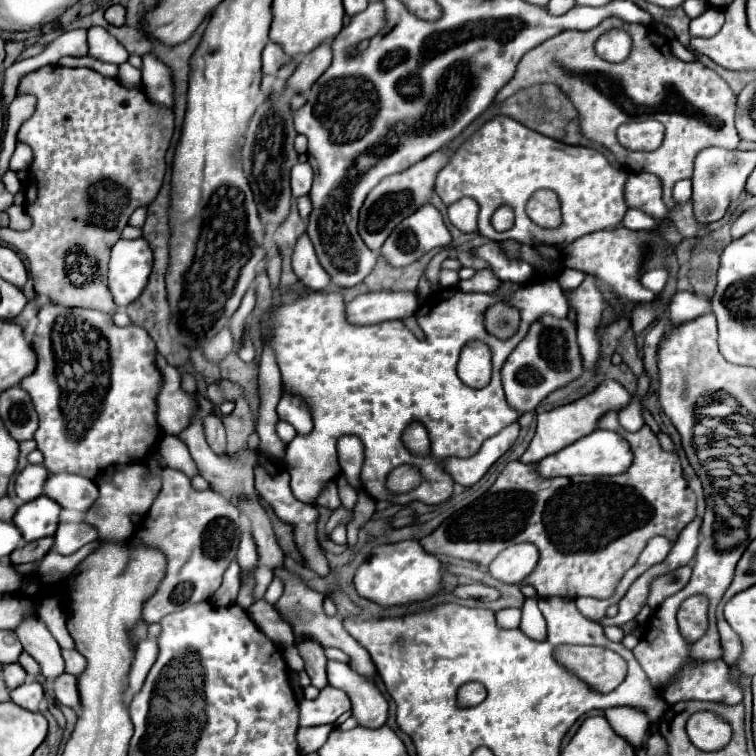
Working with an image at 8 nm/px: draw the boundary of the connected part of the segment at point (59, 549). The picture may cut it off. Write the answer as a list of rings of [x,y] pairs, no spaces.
[[[61,522],[57,532],[55,532],[53,550],[57,554],[69,556],[69,554],[75,554],[79,548],[83,548],[85,544],[95,542],[97,538],[99,538],[97,530],[93,526],[87,526],[85,522],[79,522],[79,524]]]

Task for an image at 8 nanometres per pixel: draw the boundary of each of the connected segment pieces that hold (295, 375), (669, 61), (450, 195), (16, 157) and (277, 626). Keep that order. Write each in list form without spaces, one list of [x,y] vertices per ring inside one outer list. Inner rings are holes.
[[[556,279],[521,286],[504,298],[467,294],[457,288],[431,292],[419,308],[419,326],[425,330],[425,340],[417,340],[401,320],[353,326],[345,320],[343,308],[345,302],[339,292],[309,294],[303,298],[285,294],[283,302],[271,306],[263,318],[263,338],[269,334],[269,322],[275,324],[273,348],[283,384],[301,396],[305,396],[305,392],[315,394],[311,400],[315,428],[311,434],[297,434],[295,440],[287,444],[283,460],[293,496],[307,504],[315,504],[325,484],[341,474],[337,440],[345,434],[357,436],[365,446],[361,482],[363,490],[373,500],[391,500],[403,506],[415,500],[427,505],[448,500],[453,494],[453,478],[443,470],[443,462],[447,458],[473,456],[487,438],[499,434],[505,426],[523,416],[523,412],[513,410],[505,400],[499,374],[503,362],[527,334],[527,328],[535,318],[543,314],[567,316],[569,312]],[[501,301],[517,308],[521,314],[519,334],[509,340],[489,336],[483,324],[487,308]],[[469,340],[481,340],[493,352],[493,378],[481,390],[465,386],[457,376],[459,352]],[[411,422],[423,424],[429,432],[431,452],[427,456],[411,454],[401,440],[403,430]],[[401,464],[415,464],[421,470],[423,480],[415,490],[391,496],[387,494],[385,480],[387,474]]]
[[[615,16],[605,18],[599,26],[585,32],[565,30],[543,44],[529,50],[517,64],[515,76],[497,92],[495,104],[507,100],[511,94],[541,82],[557,84],[575,104],[581,122],[581,132],[589,140],[609,148],[617,162],[629,172],[651,172],[663,182],[663,202],[669,210],[675,208],[671,196],[673,184],[693,174],[693,158],[699,150],[721,146],[735,150],[739,136],[733,124],[737,96],[727,82],[701,62],[683,62],[673,56],[669,40],[659,36],[653,28],[643,24],[629,24]],[[611,28],[623,28],[633,38],[633,50],[621,64],[605,62],[595,54],[595,40]],[[659,120],[665,126],[663,144],[655,152],[631,152],[615,148],[615,132],[625,122]]]
[[[497,116],[483,124],[483,128],[479,128],[467,142],[457,148],[449,164],[437,174],[435,192],[447,206],[463,196],[475,198],[481,206],[479,232],[489,240],[499,242],[513,238],[523,244],[549,244],[561,250],[585,234],[621,224],[627,212],[623,198],[627,178],[625,170],[613,168],[607,158],[593,148],[561,144],[529,130],[513,118]],[[541,188],[555,190],[559,196],[561,226],[555,230],[539,228],[531,222],[531,218],[527,218],[527,200]],[[501,204],[507,204],[515,210],[515,224],[507,232],[497,232],[491,226],[491,216]]]
[[[17,142],[17,148],[13,152],[13,158],[11,158],[11,168],[13,170],[27,170],[33,162],[33,152],[27,144],[19,144]]]
[[[257,600],[249,610],[251,620],[255,620],[255,624],[273,640],[277,642],[277,646],[293,646],[293,634],[291,634],[291,626],[287,622],[283,622],[283,618],[279,616],[279,612],[275,610],[275,606],[271,606],[265,600]]]

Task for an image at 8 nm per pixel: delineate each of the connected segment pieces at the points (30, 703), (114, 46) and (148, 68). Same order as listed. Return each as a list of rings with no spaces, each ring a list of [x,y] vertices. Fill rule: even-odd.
[[[29,680],[29,682],[21,684],[19,688],[11,690],[11,700],[13,700],[17,706],[29,710],[29,712],[37,712],[39,702],[43,700],[43,688],[41,688],[39,682]]]
[[[93,26],[87,30],[87,44],[89,44],[89,56],[99,58],[103,62],[123,64],[129,58],[129,52],[101,26]]]
[[[153,54],[143,56],[143,88],[147,96],[163,106],[173,106],[173,80],[171,70]]]

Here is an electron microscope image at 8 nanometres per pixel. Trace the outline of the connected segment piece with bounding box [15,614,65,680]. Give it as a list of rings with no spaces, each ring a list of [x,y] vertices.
[[[29,614],[17,626],[15,634],[17,634],[23,650],[39,662],[41,674],[47,680],[53,680],[65,672],[59,644],[55,642],[55,638],[47,630],[47,626],[43,626],[43,622],[39,622],[37,614]]]

